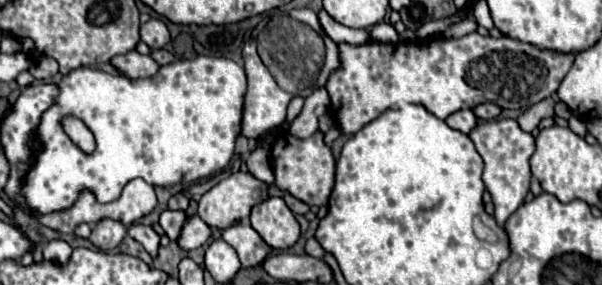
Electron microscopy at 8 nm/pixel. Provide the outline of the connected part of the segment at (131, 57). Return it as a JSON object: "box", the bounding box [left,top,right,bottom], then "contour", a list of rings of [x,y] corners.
{"box":[110,51,160,79],"contour":[[[130,51],[126,55],[116,55],[110,59],[110,63],[126,77],[140,79],[140,77],[152,77],[160,65],[150,55],[140,55],[138,51]]]}

